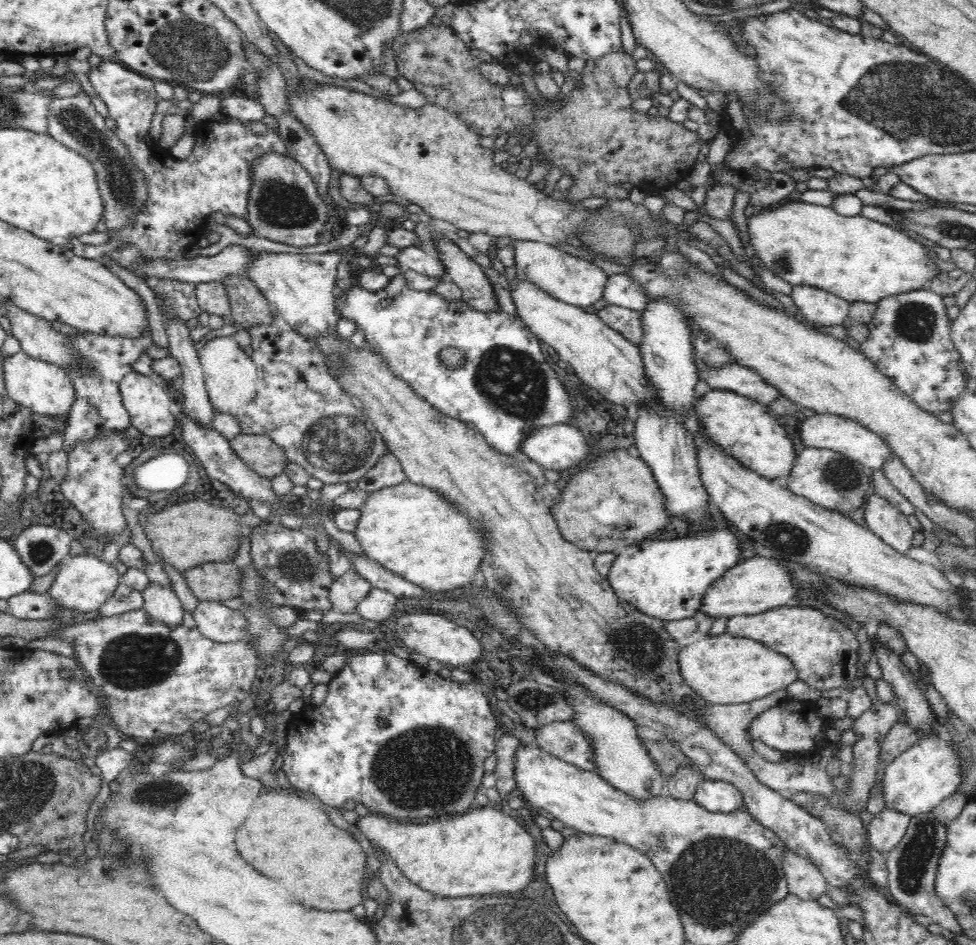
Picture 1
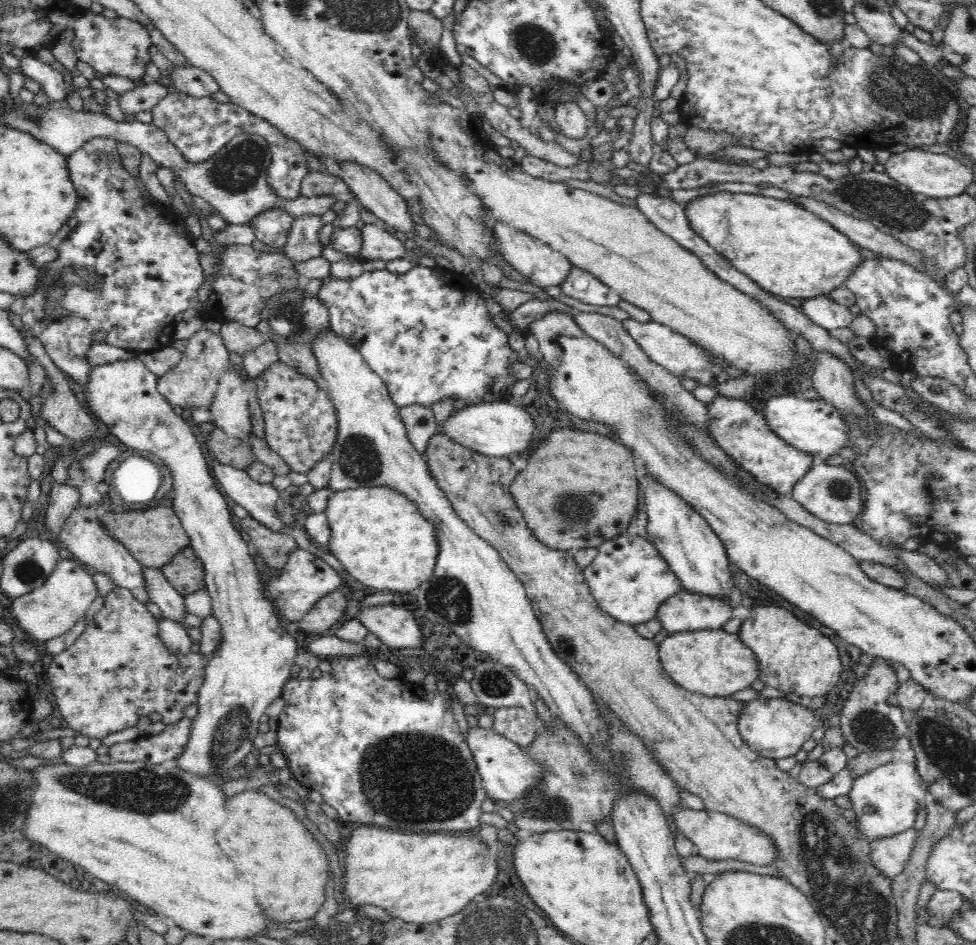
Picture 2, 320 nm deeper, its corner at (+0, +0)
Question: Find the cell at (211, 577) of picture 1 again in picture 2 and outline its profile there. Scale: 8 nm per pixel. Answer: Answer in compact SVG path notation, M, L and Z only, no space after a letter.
M191 545L180 549L172 560L169 560L168 564L164 564L160 569L168 582L183 595L206 587L205 568Z

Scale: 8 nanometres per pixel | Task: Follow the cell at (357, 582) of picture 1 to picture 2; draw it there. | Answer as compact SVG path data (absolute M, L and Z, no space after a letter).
M338 589L324 596L303 619L300 619L300 633L305 635L322 635L329 633L330 628L347 613L351 599L346 592Z

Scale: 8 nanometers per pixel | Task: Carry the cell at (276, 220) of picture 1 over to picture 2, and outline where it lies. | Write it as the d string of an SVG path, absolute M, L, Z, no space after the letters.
M270 208L250 220L254 229L255 240L260 240L268 246L283 248L288 240L294 217L281 208Z

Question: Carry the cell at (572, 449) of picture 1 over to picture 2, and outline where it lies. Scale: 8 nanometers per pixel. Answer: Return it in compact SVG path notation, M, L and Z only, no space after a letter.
M508 401L484 402L471 404L450 413L448 420L438 427L438 432L451 438L452 442L457 442L470 450L479 452L486 456L508 457L517 452L526 452L534 445L534 432L538 422L525 411Z

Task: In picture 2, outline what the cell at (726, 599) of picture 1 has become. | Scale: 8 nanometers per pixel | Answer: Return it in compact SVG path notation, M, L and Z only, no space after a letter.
M682 589L659 606L655 618L669 634L722 629L732 618L732 607L729 596L714 598Z

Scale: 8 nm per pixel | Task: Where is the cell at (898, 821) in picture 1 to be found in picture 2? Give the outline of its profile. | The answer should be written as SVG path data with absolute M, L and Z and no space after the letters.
M912 827L895 836L872 841L870 847L872 865L890 880L899 876L909 862L917 834L918 831Z

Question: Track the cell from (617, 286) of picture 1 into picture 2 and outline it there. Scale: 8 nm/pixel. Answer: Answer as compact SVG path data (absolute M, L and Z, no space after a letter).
M572 265L568 276L559 284L564 296L594 306L617 306L622 297L587 270Z

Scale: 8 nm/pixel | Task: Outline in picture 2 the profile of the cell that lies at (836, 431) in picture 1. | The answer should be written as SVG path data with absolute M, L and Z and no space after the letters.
M797 394L776 396L764 404L761 412L772 433L794 448L812 455L815 464L822 463L847 446L848 427L844 413L823 400L807 400Z

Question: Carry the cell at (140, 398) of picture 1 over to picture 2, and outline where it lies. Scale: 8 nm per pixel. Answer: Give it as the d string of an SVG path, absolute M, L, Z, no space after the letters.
M118 360L112 364L100 364L92 368L88 378L88 386L84 390L88 410L103 422L122 444L130 449L146 450L160 458L162 465L169 467L173 478L174 504L172 509L181 520L186 534L191 540L195 555L202 561L205 568L205 583L211 598L213 616L221 624L221 642L216 652L209 658L205 668L204 682L198 691L198 714L193 718L189 730L189 739L183 751L175 758L177 767L184 772L202 778L212 778L214 774L225 775L230 768L239 762L253 759L256 754L254 738L258 729L260 716L266 714L266 708L281 696L282 687L289 679L290 668L297 658L296 635L292 636L283 625L273 609L273 604L265 597L265 585L259 579L263 565L248 551L248 544L242 540L236 530L235 517L228 508L226 498L220 494L210 468L192 434L191 424L174 413L173 406L158 393L158 376L152 374L139 360Z

